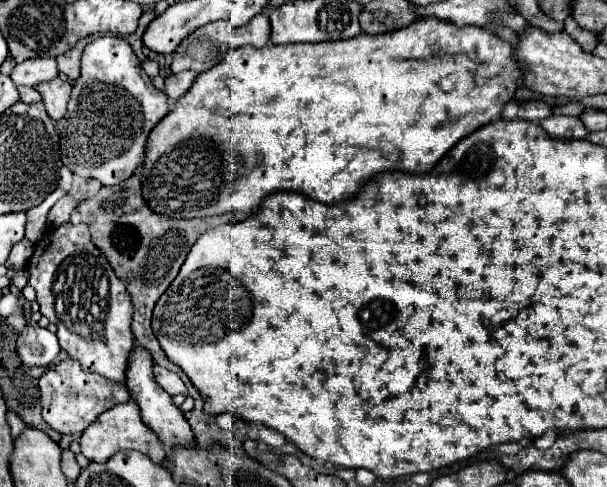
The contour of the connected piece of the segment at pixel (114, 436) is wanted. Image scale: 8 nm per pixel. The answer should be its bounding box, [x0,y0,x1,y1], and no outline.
[80,402,166,464]

